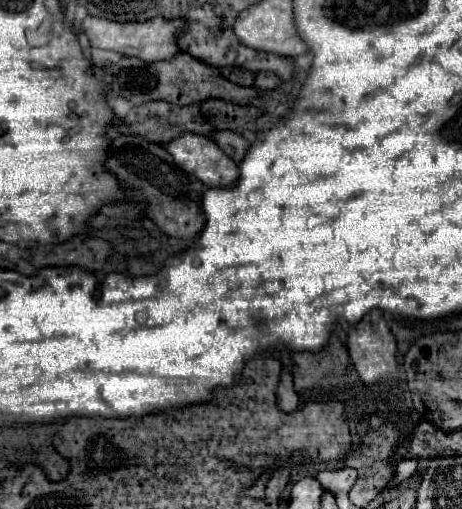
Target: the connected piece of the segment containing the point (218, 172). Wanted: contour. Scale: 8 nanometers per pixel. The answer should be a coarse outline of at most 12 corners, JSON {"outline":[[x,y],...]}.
{"outline":[[205,136],[167,152],[209,188],[231,188],[237,164]]}

